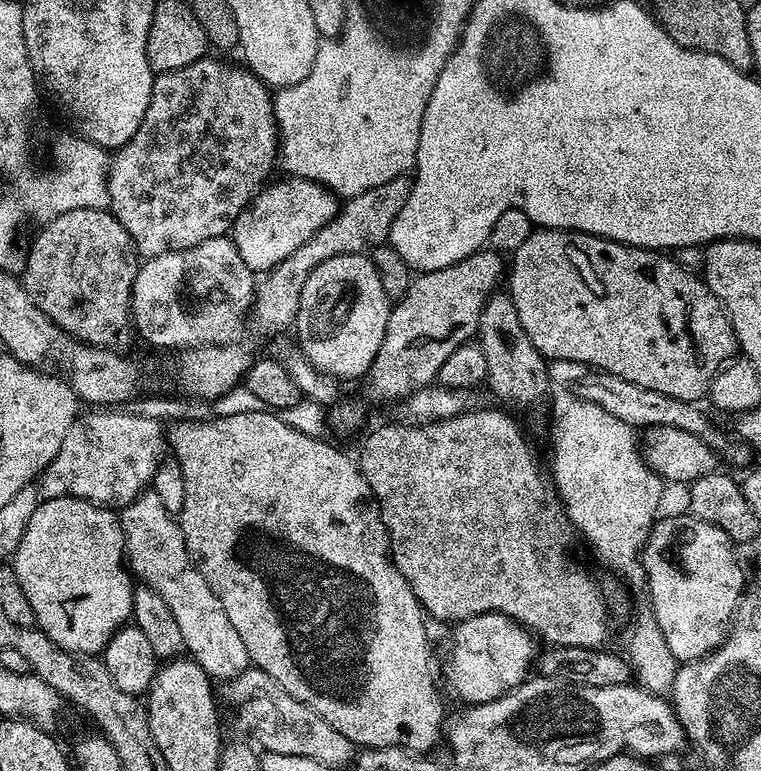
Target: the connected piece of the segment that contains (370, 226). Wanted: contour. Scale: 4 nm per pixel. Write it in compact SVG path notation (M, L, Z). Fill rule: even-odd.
M405 174L390 182L382 182L382 186L374 186L374 190L366 190L362 194L345 199L339 205L333 220L318 234L314 234L294 254L290 254L281 264L277 264L257 283L254 293L254 320L260 323L264 332L280 332L283 328L291 329L296 322L298 302L302 294L302 286L306 286L306 278L322 262L339 256L355 256L385 243L388 232L392 229L394 218L406 206L406 198L410 198L413 177Z

